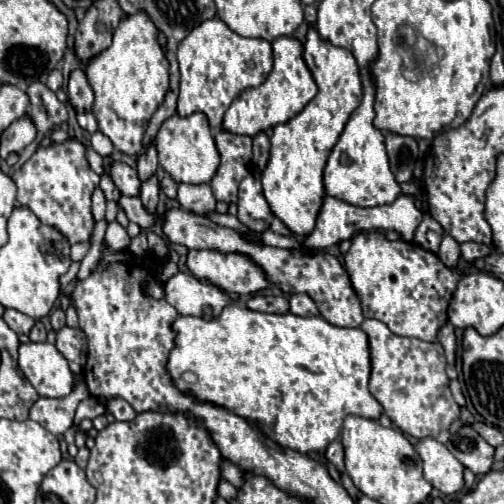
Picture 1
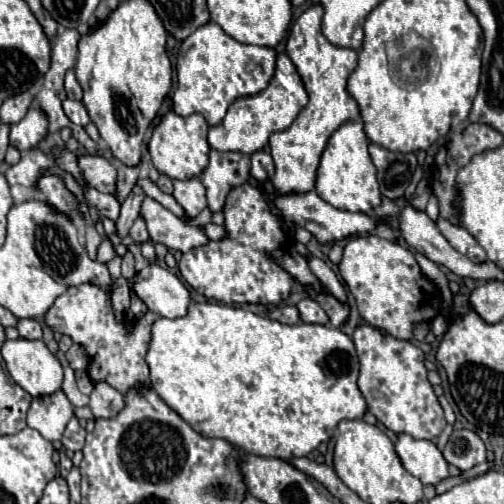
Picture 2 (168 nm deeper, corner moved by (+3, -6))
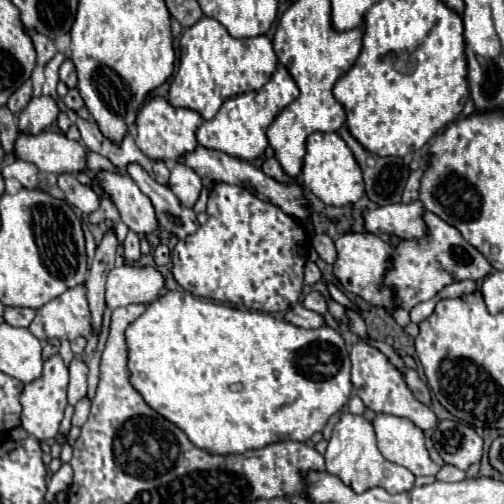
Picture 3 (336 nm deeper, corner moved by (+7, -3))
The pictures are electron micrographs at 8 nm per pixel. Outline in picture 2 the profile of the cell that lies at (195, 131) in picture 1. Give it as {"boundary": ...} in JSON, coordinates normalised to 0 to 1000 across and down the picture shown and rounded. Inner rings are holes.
{"boundary":[[[343,220],[327,224],[315,248],[304,256],[304,268],[296,280],[296,308],[300,308],[308,335],[339,355],[391,351],[407,335],[407,323],[415,323],[411,260],[415,260],[415,248],[403,228],[383,224],[375,232],[359,232]]]}

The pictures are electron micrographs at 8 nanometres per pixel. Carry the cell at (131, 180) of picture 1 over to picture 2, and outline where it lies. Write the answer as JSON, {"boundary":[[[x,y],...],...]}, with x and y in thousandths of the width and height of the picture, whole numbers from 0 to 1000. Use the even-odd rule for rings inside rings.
{"boundary":[[[165,304],[153,312],[153,327],[181,371],[188,371],[200,383],[228,383],[232,335],[208,312]]]}

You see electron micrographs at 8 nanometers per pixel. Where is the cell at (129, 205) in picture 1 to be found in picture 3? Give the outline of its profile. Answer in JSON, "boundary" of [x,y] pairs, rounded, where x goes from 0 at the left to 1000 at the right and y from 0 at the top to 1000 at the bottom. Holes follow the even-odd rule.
{"boundary":[[[121,345],[113,369],[129,381],[133,401],[141,409],[157,413],[165,425],[185,425],[196,413],[196,389],[192,389],[192,381],[181,369],[165,369],[149,349]]]}

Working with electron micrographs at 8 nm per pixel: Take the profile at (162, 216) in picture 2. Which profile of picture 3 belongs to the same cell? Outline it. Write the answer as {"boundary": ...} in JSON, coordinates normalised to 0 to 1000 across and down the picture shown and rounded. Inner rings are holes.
{"boundary":[[[196,341],[192,361],[220,389],[228,409],[236,413],[240,437],[256,448],[256,456],[272,464],[296,464],[315,452],[300,397],[276,377],[260,349]]]}

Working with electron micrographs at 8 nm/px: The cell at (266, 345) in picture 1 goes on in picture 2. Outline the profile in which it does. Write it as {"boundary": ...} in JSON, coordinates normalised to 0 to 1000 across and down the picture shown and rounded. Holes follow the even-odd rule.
{"boundary":[[[379,601],[371,609],[371,625],[351,629],[351,633],[327,633],[315,629],[304,649],[300,649],[300,677],[296,692],[288,704],[288,716],[296,724],[296,752],[300,752],[300,772],[312,776],[312,784],[359,823],[395,863],[419,867],[419,871],[446,871],[450,879],[482,891],[490,903],[510,903],[510,907],[550,907],[550,911],[577,911],[577,907],[601,907],[613,903],[633,879],[653,875],[661,863],[661,851],[677,831],[716,831],[720,819],[728,815],[724,792],[708,768],[708,740],[712,740],[712,716],[704,700],[700,677],[673,657],[669,649],[657,645],[617,645],[617,641],[597,641],[597,645],[562,645],[554,637],[542,637],[534,629],[506,625],[474,605],[452,605],[444,601]]]}

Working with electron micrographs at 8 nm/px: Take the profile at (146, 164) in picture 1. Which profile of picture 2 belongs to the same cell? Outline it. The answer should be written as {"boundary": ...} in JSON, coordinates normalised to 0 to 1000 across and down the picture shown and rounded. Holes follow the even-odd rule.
{"boundary":[[[264,371],[264,379],[256,383],[256,391],[244,399],[240,407],[240,423],[228,438],[228,450],[232,450],[232,470],[244,474],[256,466],[256,454],[264,446],[264,438],[276,431],[276,415],[280,415],[280,399],[284,399],[288,383],[276,375],[276,371]]]}

